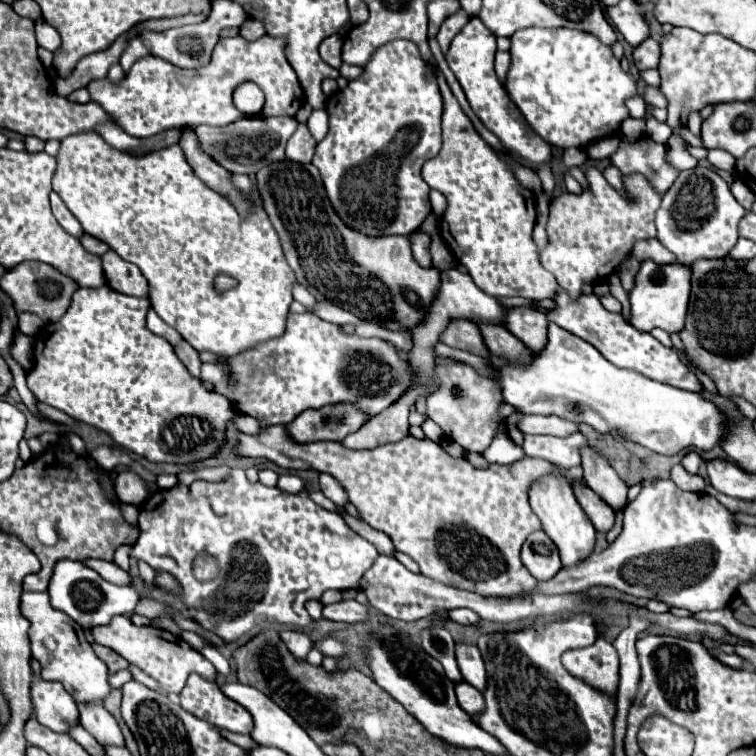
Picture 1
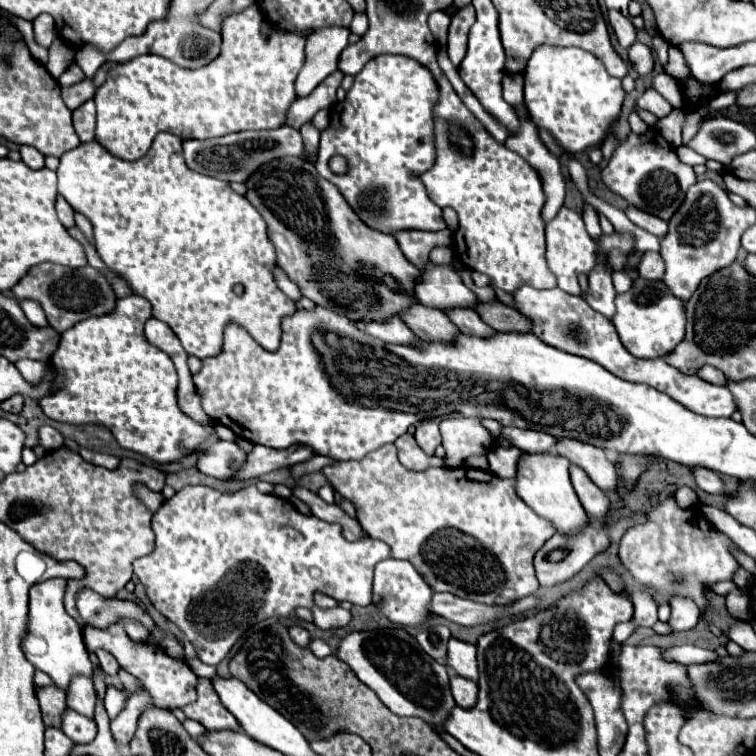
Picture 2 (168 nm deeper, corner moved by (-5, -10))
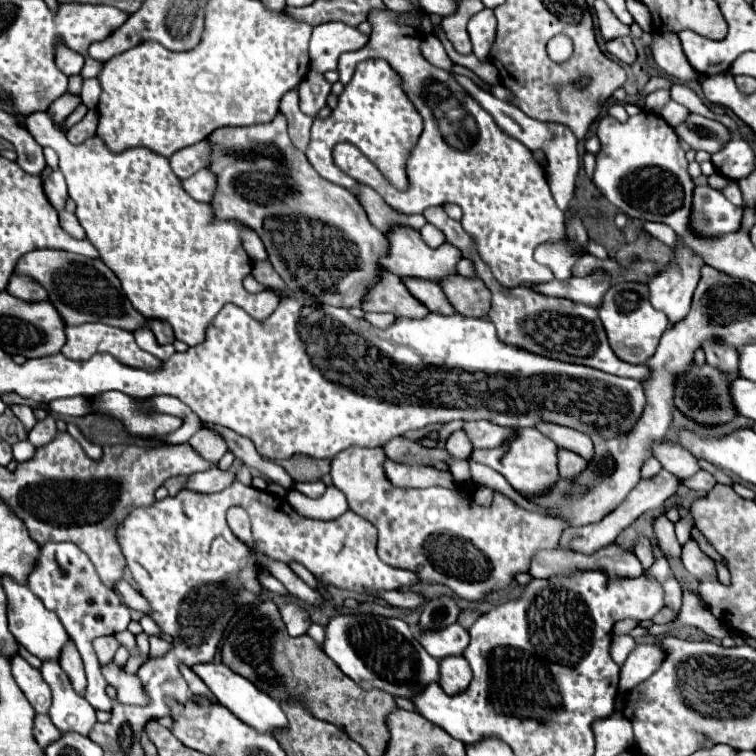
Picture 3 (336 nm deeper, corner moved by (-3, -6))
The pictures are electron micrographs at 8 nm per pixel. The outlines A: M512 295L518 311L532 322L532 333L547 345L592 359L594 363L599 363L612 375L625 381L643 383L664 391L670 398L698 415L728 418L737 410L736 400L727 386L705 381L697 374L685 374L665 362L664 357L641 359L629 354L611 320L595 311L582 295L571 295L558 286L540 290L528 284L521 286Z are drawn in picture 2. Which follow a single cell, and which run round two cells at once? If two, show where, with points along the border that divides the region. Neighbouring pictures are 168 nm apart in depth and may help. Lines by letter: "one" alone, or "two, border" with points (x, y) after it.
A: one

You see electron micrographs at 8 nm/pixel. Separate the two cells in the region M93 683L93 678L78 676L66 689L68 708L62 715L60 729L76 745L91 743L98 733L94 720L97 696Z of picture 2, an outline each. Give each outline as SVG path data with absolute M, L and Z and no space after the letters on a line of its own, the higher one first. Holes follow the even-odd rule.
M78 676L74 677L66 689L68 708L81 715L86 715L90 719L94 719L97 702L93 683L93 678Z
M67 708L62 715L62 725L60 727L63 733L71 739L73 744L85 745L91 743L98 733L96 721L81 715Z

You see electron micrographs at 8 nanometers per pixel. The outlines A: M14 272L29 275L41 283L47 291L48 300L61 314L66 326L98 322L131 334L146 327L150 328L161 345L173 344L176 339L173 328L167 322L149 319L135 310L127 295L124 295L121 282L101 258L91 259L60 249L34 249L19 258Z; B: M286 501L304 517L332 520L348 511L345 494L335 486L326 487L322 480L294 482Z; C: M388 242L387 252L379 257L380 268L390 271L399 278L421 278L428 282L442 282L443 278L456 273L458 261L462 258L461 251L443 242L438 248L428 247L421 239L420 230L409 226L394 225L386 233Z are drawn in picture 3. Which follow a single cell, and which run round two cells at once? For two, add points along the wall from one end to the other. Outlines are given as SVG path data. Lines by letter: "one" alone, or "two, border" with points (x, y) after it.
A: one
B: two, border (326, 487), (324, 492), (314, 499), (306, 497), (302, 493), (292, 491)
C: one

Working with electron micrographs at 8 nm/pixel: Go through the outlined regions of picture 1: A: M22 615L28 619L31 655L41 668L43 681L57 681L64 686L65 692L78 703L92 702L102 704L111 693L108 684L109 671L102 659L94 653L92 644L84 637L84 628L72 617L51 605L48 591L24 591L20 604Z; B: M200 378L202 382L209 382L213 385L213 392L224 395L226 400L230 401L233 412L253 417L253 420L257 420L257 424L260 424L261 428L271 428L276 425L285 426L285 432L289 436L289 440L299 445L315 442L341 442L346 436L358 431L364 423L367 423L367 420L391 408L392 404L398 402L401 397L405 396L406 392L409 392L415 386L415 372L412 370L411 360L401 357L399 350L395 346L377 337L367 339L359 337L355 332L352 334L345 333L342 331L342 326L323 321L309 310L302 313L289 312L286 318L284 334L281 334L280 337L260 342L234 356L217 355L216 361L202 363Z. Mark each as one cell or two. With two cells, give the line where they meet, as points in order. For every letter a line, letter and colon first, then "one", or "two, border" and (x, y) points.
A: one
B: two, border (367, 419), (350, 404), (339, 403), (327, 404), (317, 409), (307, 409), (284, 425)

